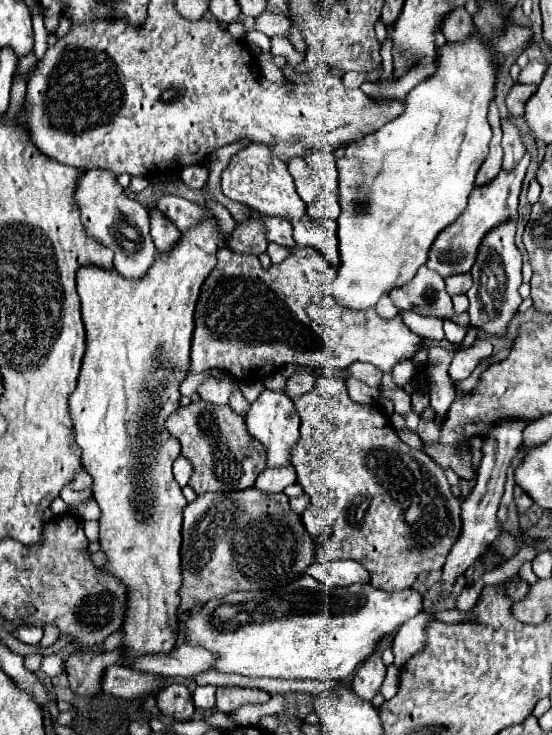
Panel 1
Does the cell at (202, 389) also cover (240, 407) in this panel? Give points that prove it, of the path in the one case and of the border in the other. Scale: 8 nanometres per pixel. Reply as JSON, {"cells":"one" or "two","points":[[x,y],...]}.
{"cells":"two","points":[[228,405],[228,401],[230,395],[232,394],[235,382]]}

